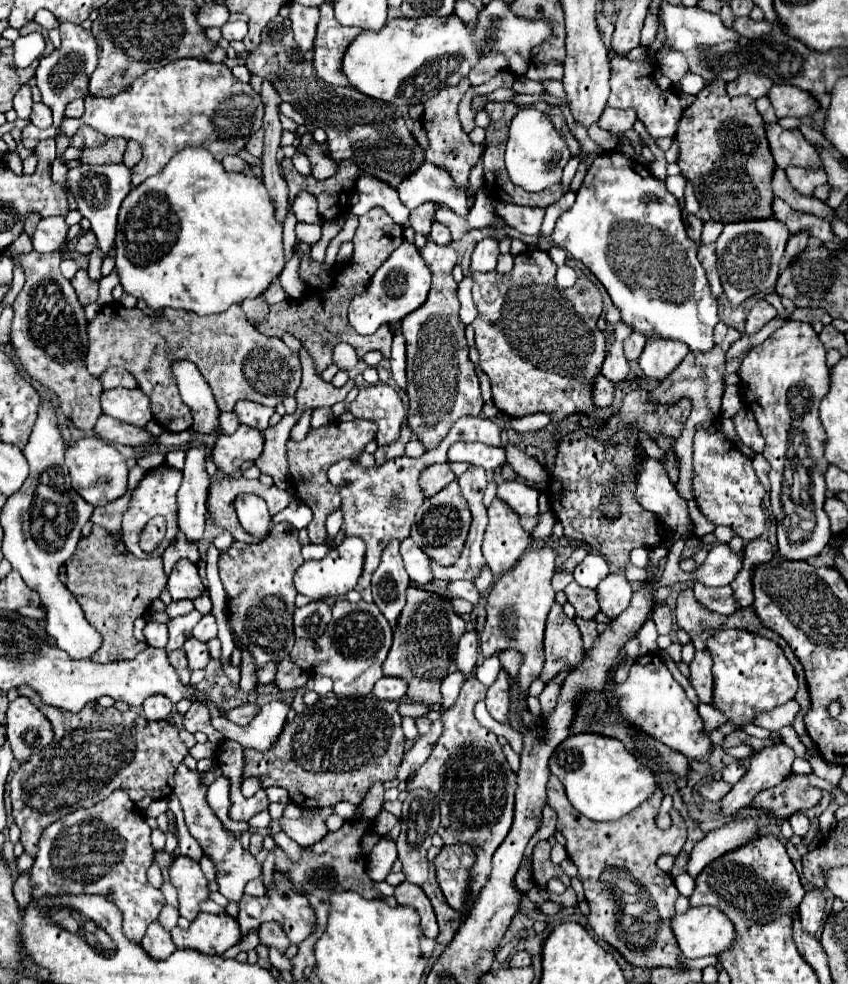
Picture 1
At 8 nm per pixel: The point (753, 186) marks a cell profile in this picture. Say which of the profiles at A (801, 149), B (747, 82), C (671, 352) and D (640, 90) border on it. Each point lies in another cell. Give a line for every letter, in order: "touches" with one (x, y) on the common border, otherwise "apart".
A: touches (769, 146)
B: touches (738, 96)
C: apart
D: touches (678, 122)

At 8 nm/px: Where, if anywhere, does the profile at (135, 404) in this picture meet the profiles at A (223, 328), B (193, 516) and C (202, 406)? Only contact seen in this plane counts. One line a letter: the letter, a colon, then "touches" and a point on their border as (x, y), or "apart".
A: touches (148, 399)
B: apart
C: apart

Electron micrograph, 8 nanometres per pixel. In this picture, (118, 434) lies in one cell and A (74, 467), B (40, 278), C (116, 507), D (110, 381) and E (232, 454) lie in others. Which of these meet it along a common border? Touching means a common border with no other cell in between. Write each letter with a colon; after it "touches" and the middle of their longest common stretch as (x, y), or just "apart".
A: touches (104, 440)
B: touches (96, 420)
C: apart
D: apart
E: apart

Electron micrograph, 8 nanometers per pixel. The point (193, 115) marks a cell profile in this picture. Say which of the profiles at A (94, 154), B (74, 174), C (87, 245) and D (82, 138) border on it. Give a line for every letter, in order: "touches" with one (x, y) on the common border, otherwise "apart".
A: touches (119, 136)
B: touches (130, 178)
C: apart
D: touches (92, 129)

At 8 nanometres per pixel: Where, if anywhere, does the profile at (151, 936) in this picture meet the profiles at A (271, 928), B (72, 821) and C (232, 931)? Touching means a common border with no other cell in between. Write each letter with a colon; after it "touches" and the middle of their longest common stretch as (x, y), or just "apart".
A: apart
B: touches (146, 930)
C: touches (172, 940)

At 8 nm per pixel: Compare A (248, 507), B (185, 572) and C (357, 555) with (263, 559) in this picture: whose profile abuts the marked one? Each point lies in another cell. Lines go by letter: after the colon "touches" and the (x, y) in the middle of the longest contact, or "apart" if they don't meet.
A: touches (266, 536)
B: apart
C: touches (293, 577)

